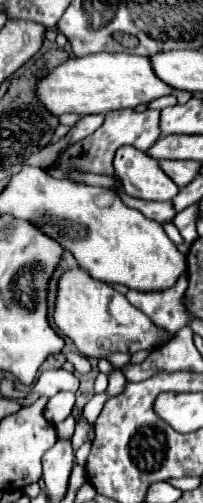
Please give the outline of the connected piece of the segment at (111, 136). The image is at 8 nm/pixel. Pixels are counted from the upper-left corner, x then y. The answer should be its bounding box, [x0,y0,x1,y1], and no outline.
[48,110,160,176]

